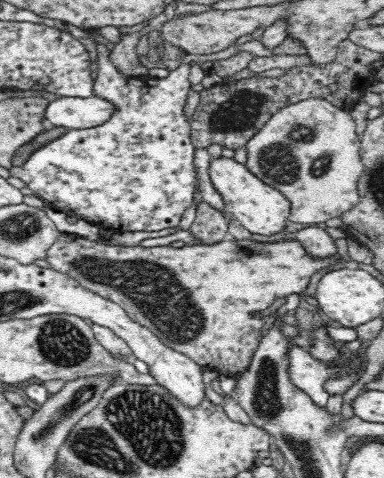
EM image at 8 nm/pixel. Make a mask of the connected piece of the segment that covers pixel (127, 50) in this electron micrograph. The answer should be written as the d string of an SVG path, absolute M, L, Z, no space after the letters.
M132 31L124 35L122 40L119 40L112 51L110 53L110 61L116 67L116 69L121 72L124 76L128 77L148 77L148 70L145 67L141 67L138 60L138 55L136 53L137 44L142 36L138 31Z

